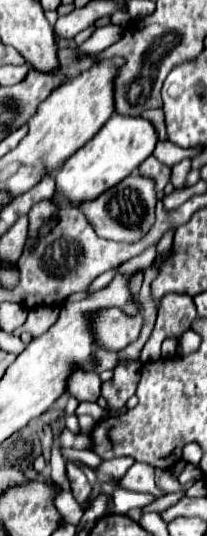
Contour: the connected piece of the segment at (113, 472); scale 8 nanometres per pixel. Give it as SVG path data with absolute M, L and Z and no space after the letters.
M118 457L118 459L110 459L110 461L102 461L94 473L98 477L96 485L92 485L92 495L88 497L86 503L82 503L84 509L88 509L88 503L92 503L92 499L96 499L96 495L100 495L100 485L106 483L106 481L112 481L112 479L120 479L124 477L124 473L130 469L134 461L130 457Z

